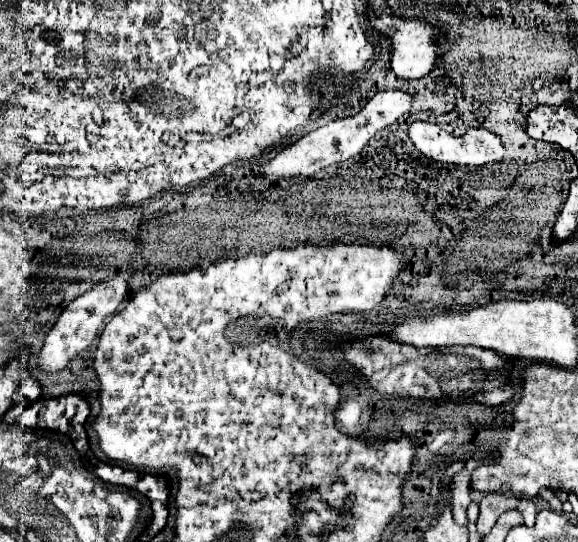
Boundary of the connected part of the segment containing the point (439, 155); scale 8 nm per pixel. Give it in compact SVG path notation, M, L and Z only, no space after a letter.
M413 122L409 126L409 138L417 146L421 154L425 154L433 162L449 162L449 164L473 164L483 166L489 162L501 162L505 156L505 146L499 138L487 138L487 130L481 126L473 126L467 130L467 142L463 144L463 138L453 138L445 130L441 130L437 124L431 122Z

